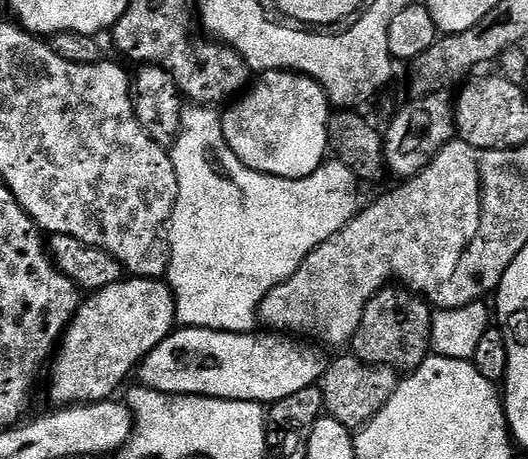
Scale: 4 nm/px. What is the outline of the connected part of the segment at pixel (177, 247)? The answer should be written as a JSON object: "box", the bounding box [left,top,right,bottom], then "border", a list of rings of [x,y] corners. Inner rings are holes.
{"box":[165,105,361,333],"border":[[[191,105],[184,110],[179,136],[175,139],[169,154],[177,173],[179,192],[167,229],[167,241],[171,245],[171,260],[167,266],[165,282],[170,287],[171,294],[175,296],[175,322],[179,327],[200,327],[229,333],[254,332],[257,327],[259,306],[264,297],[277,285],[281,285],[289,277],[293,277],[293,273],[297,273],[297,269],[301,269],[305,257],[309,257],[309,253],[313,253],[313,249],[317,249],[325,241],[329,241],[329,237],[337,234],[361,207],[361,202],[359,203],[360,180],[355,178],[355,174],[346,165],[338,161],[324,161],[316,171],[309,173],[309,177],[304,179],[286,179],[276,175],[266,175],[246,167],[237,157],[237,153],[233,153],[233,149],[229,149],[229,145],[225,141],[220,112],[211,105]]]}

